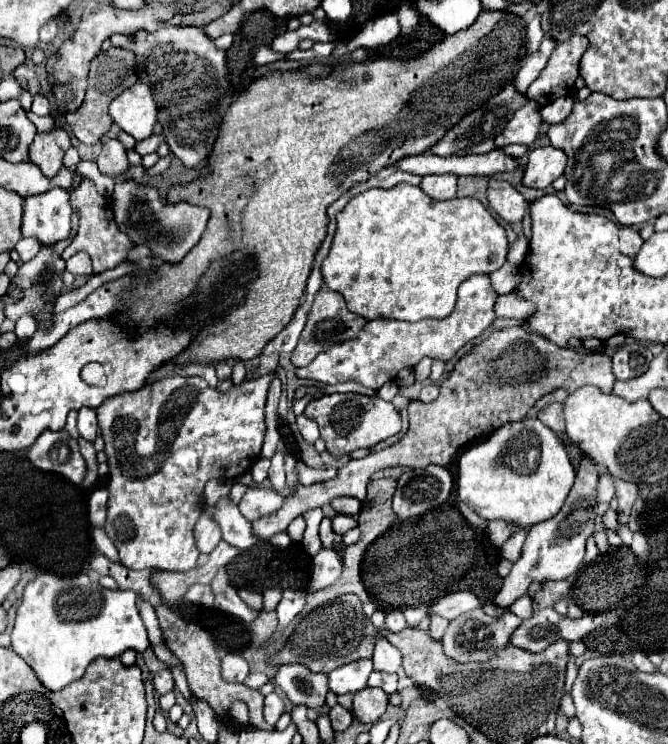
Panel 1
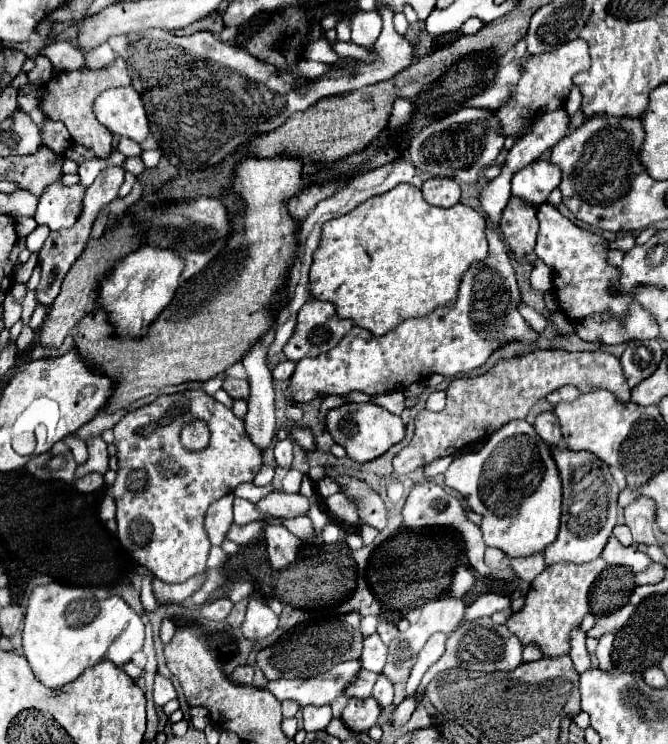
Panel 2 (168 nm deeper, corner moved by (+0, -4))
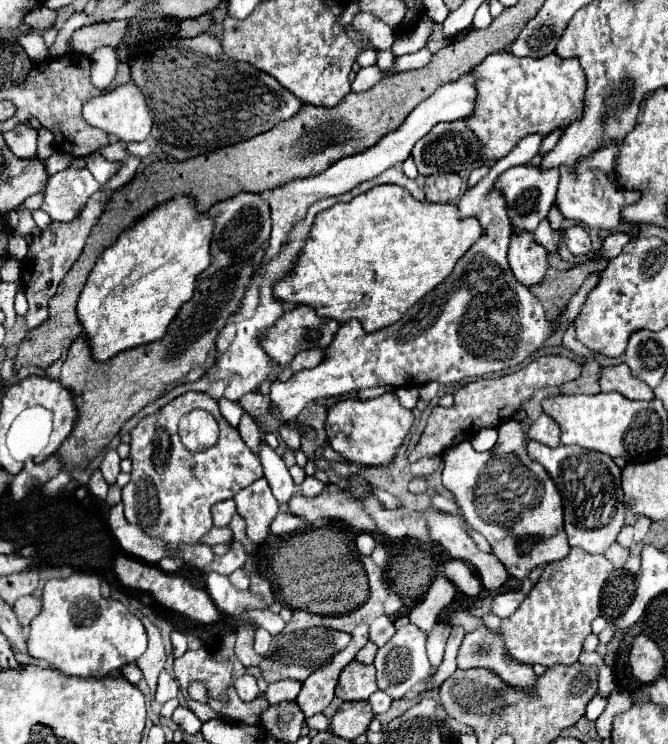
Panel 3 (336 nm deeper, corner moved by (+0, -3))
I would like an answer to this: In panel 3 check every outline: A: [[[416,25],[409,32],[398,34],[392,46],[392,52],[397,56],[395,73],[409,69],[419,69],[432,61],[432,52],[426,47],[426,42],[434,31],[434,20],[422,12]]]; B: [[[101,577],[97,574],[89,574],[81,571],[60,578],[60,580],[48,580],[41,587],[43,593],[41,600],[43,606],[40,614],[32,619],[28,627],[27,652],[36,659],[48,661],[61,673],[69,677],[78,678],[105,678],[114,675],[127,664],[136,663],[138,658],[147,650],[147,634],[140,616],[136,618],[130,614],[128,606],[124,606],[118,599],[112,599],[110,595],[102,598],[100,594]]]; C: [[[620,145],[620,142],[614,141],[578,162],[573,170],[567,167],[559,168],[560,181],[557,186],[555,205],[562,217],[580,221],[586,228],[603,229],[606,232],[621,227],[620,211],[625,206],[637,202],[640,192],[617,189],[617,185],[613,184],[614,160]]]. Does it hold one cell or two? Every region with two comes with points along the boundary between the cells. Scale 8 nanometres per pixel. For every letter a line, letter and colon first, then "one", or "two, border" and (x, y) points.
A: two, border (425, 47), (411, 52), (397, 57)
B: one
C: one

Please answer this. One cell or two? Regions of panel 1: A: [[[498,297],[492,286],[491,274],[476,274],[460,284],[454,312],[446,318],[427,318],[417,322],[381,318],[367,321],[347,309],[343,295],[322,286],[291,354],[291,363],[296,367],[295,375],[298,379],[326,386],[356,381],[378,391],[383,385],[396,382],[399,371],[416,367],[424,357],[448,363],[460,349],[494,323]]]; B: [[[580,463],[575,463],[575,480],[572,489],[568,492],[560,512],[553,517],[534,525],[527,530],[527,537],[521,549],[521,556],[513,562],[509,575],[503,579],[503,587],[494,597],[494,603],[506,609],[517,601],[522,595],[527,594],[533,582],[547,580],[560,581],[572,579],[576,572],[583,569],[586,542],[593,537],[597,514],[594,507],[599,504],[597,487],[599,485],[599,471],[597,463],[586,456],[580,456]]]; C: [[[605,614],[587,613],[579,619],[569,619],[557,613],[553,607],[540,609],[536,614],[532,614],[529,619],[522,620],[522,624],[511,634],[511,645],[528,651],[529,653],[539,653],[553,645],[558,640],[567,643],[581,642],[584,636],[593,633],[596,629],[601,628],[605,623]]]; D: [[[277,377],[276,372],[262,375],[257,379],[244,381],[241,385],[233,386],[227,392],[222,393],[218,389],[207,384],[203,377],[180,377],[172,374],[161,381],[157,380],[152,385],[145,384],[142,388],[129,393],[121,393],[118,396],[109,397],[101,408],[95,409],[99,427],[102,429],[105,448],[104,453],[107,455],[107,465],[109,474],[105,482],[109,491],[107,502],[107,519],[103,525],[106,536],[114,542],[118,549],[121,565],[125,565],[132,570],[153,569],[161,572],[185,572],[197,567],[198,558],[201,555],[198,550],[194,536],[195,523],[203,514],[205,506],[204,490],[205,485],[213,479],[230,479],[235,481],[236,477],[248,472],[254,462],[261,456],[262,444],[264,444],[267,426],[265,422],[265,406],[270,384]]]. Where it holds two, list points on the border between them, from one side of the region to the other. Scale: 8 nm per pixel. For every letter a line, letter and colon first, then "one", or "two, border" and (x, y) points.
A: two, border (367, 321), (352, 338), (318, 352), (311, 361), (296, 368)
B: one
C: one
D: one

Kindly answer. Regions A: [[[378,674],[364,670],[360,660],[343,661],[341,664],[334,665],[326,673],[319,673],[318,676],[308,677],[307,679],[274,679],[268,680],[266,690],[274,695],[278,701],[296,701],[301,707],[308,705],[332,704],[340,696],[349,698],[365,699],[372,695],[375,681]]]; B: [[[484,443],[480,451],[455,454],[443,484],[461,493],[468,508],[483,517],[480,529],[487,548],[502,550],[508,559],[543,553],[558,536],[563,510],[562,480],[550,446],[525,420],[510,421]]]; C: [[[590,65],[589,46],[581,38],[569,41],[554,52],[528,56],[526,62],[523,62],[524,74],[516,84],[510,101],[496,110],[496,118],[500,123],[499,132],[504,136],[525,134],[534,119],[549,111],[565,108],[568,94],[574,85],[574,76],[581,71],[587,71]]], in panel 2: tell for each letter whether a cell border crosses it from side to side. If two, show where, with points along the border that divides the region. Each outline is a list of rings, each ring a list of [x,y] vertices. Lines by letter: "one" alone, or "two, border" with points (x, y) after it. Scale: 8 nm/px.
A: two, border (363, 668), (355, 681), (345, 691), (345, 695)
B: one
C: one

